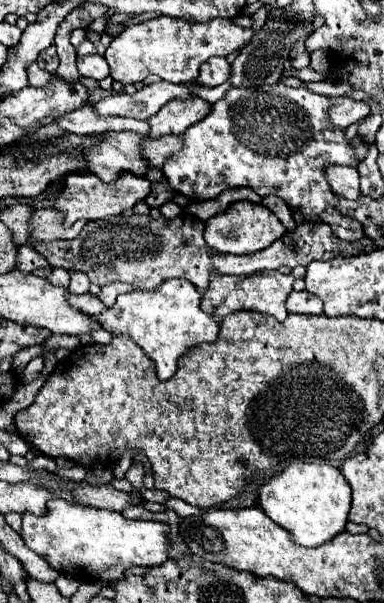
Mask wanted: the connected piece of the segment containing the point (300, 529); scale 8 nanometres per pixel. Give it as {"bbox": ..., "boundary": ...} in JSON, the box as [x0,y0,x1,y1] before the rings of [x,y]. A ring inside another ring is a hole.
{"bbox":[258,462,350,548],"boundary":[[[294,462],[258,490],[258,504],[268,518],[296,536],[300,546],[312,548],[344,532],[350,512],[350,486],[334,466]]]}

